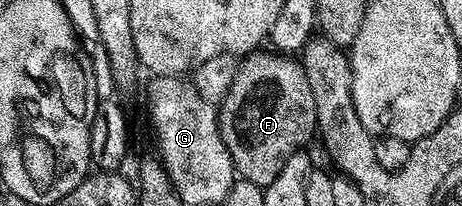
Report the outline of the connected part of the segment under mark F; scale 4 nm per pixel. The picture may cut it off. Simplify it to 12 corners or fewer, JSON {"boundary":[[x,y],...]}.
{"boundary":[[252,52],[217,113],[236,175],[264,187],[317,127],[282,52]]}

